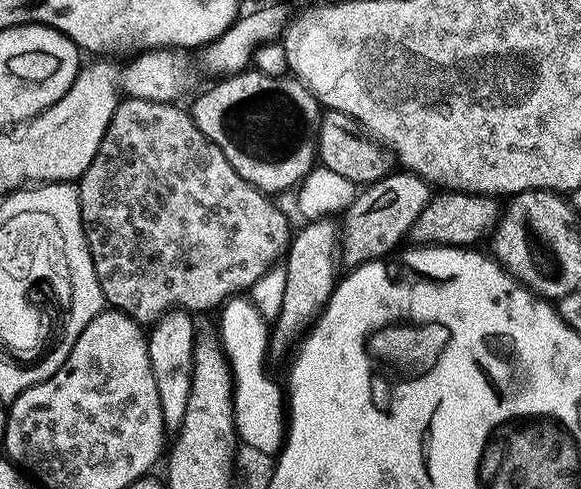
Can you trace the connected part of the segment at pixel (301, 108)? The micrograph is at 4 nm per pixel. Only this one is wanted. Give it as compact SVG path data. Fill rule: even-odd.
M253 69L239 71L236 75L227 75L219 78L215 87L210 87L192 106L192 114L196 125L200 129L200 133L204 133L204 137L208 137L220 149L220 153L224 153L224 157L228 157L228 161L232 165L232 169L236 169L236 173L240 173L240 177L244 177L244 181L248 181L259 191L273 193L273 191L286 191L297 188L302 180L310 174L316 163L316 140L318 137L318 120L320 118L320 104L318 98L313 95L310 90L298 82L293 77L268 77L264 73Z

